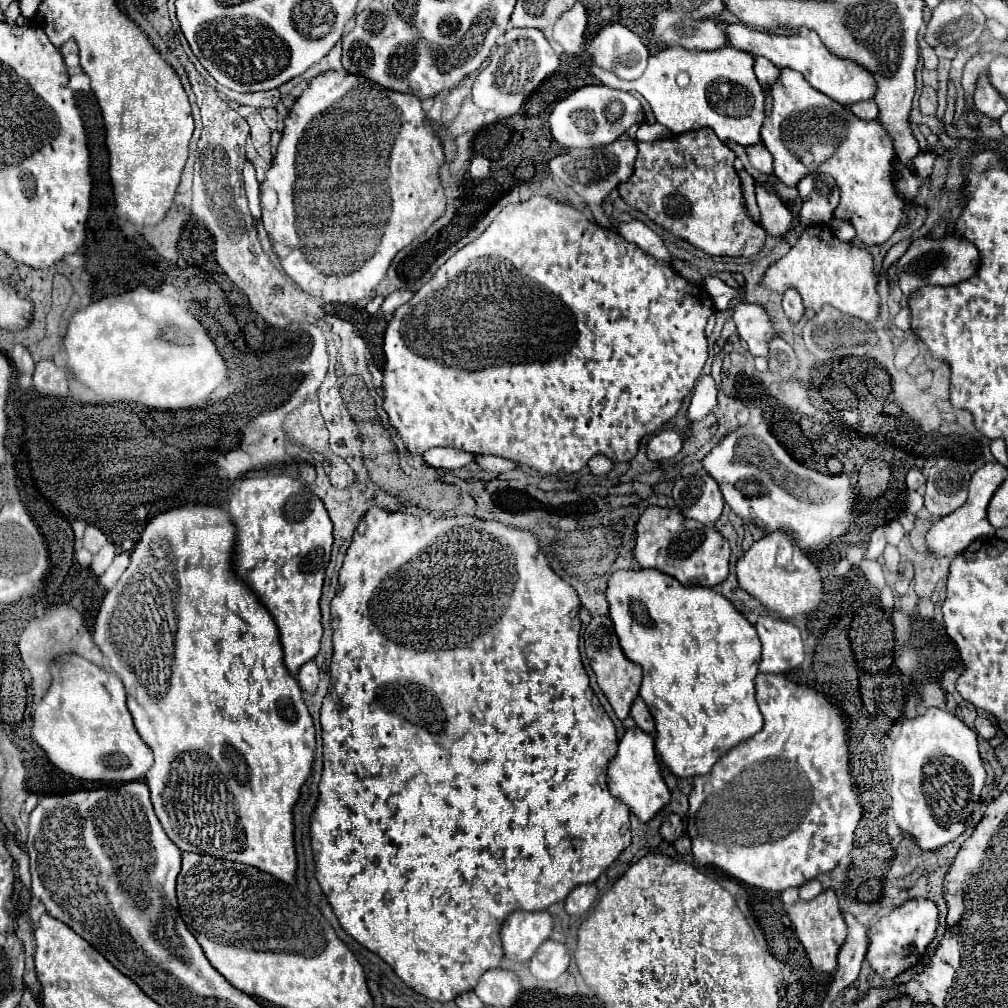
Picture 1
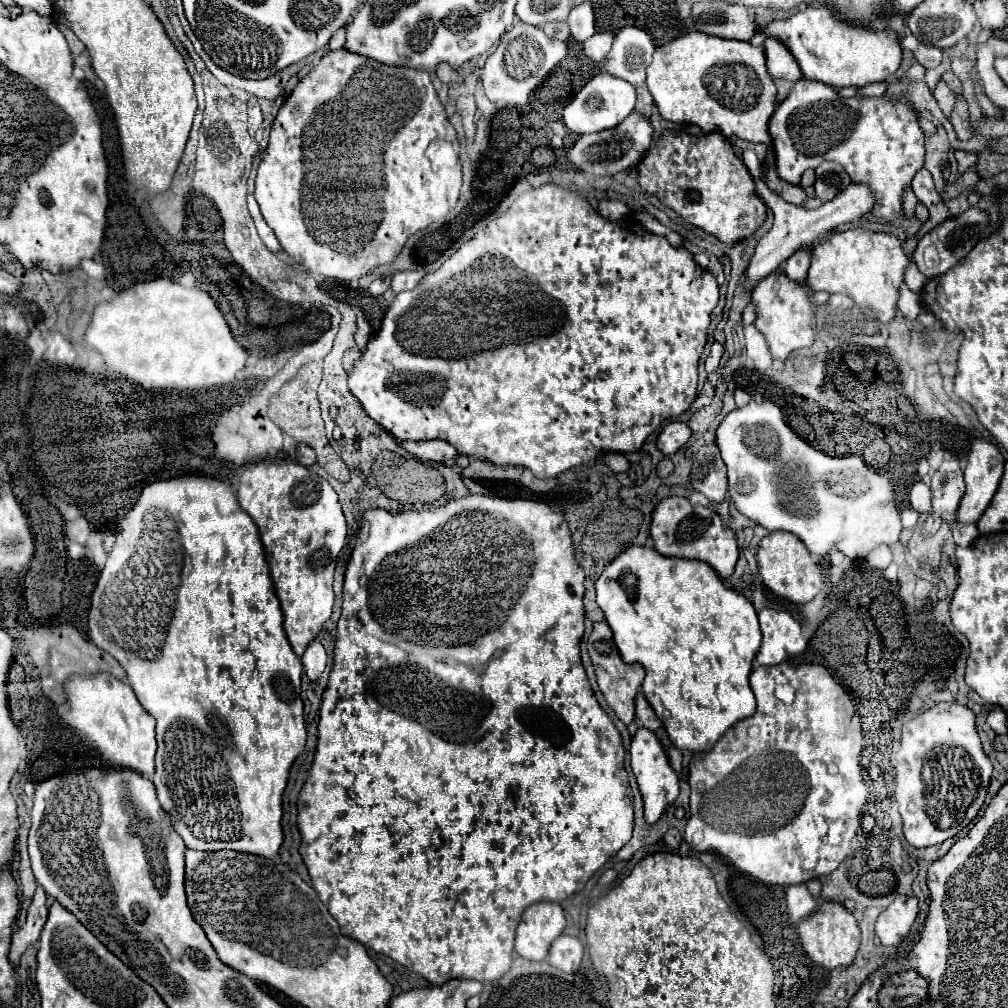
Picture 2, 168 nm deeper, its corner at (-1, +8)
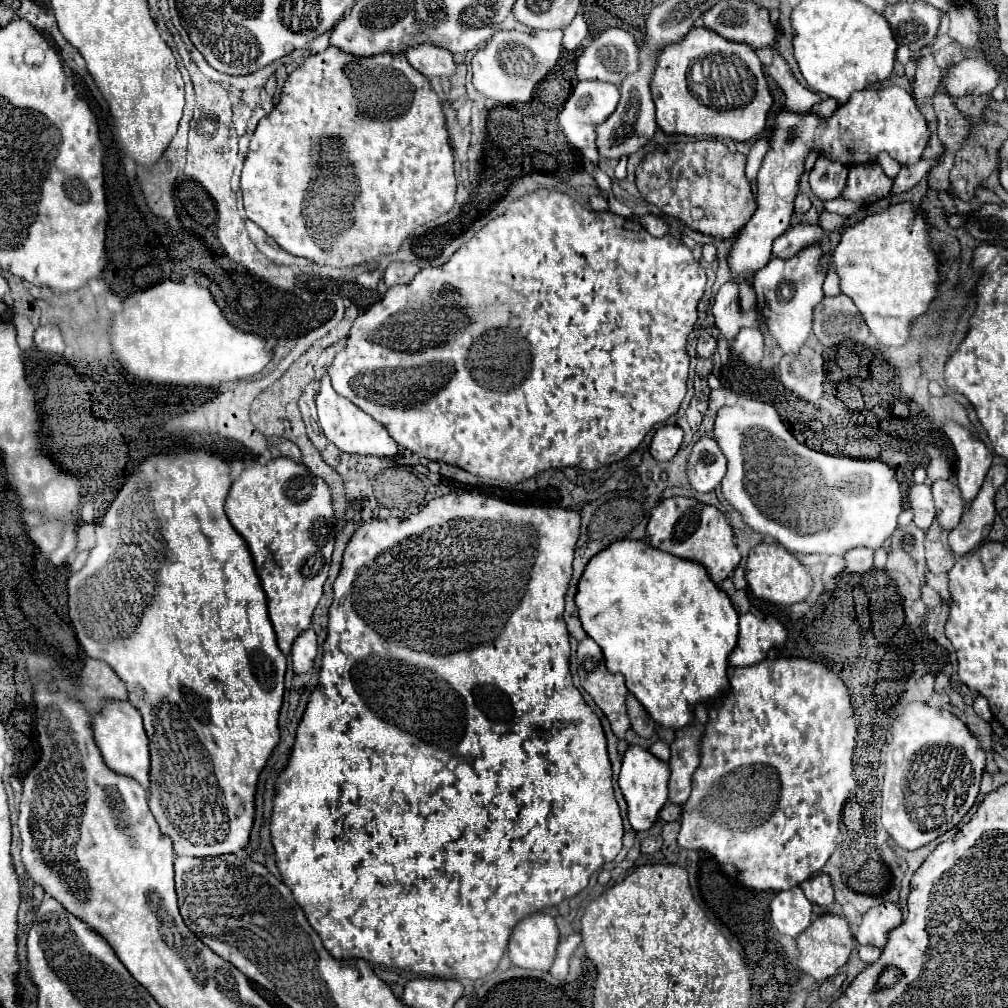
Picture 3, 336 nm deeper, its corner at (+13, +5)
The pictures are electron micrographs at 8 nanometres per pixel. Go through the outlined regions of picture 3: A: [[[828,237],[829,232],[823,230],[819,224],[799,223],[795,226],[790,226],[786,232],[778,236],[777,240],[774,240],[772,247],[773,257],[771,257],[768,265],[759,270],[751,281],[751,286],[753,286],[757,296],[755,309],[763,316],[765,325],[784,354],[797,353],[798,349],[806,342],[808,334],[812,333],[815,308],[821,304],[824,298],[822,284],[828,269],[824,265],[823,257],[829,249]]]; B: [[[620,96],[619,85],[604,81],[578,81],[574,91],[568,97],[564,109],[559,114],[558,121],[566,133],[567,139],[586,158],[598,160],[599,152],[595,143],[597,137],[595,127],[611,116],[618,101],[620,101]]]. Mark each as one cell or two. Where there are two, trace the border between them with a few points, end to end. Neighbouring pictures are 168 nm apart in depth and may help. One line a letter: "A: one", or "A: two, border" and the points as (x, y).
A: two, border (826, 250), (818, 242), (812, 242), (806, 244), (788, 258), (773, 256)
B: one

